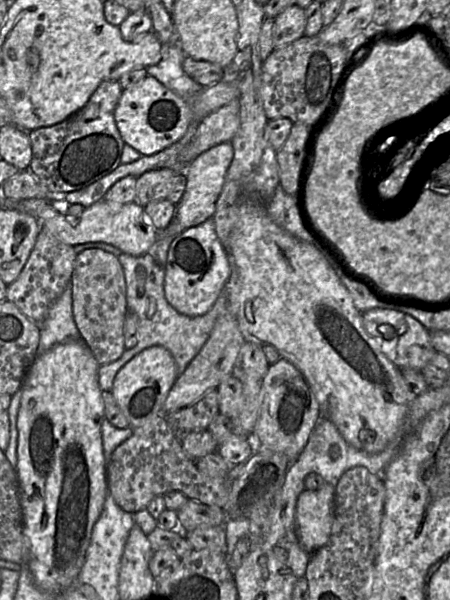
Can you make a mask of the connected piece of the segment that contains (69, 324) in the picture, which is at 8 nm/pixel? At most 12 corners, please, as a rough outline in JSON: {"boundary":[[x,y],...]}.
{"boundary":[[71,280],[40,325],[37,356],[82,340],[73,317]]}

